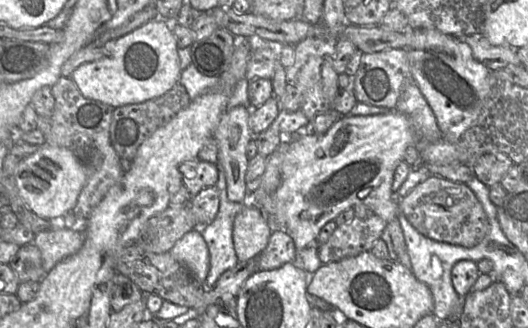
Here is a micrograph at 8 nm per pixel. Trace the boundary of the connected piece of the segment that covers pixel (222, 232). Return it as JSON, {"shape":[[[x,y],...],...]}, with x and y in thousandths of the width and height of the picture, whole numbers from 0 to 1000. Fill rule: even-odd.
{"shape":[[[417,491],[409,503],[413,509],[409,570],[417,591],[415,643],[400,683],[377,692],[398,777],[398,820],[383,869],[384,887],[402,881],[424,829],[453,805],[441,738],[441,692],[443,671],[462,622],[432,607],[424,509]]]}

